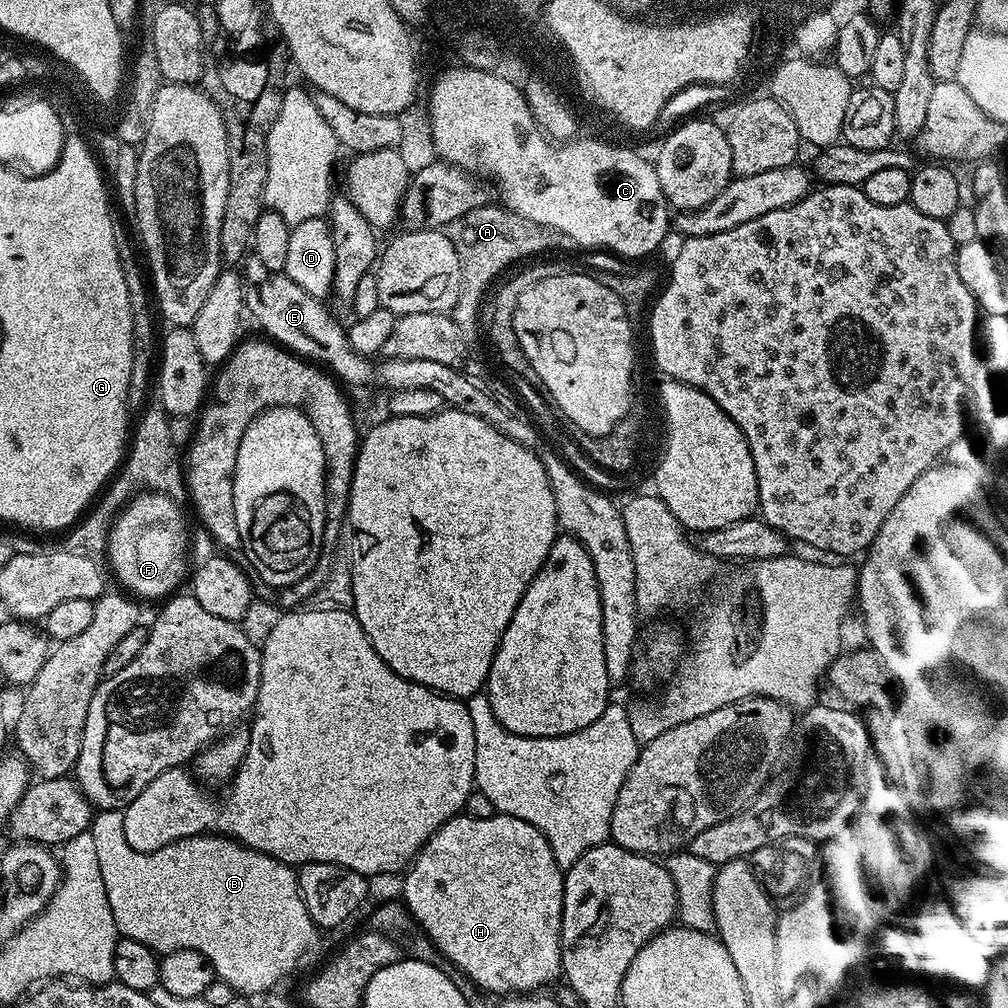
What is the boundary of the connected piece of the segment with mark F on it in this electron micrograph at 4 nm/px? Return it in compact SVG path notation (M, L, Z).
M142 492L133 496L113 520L106 560L112 563L112 572L120 579L119 587L129 588L124 590L133 597L145 596L148 600L171 597L184 575L185 580L189 575L190 531L180 507L177 501L160 492Z

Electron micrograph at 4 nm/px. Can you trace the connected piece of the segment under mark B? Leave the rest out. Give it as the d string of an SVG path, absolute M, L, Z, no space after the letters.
M120 810L97 811L90 831L98 850L98 867L102 869L102 882L106 886L106 898L110 898L117 933L142 942L157 954L183 948L202 954L212 963L213 973L237 994L252 998L285 979L287 972L299 962L300 955L311 946L312 935L317 935L318 929L300 893L297 869L265 852L247 848L219 834L182 838L162 846L162 850L139 852L126 842L124 813Z

